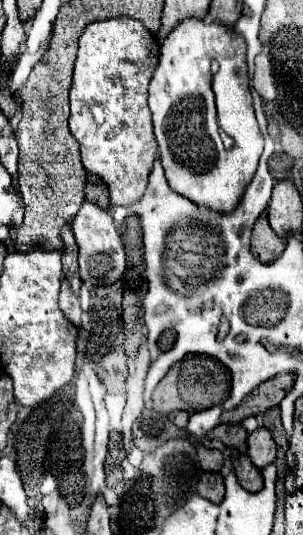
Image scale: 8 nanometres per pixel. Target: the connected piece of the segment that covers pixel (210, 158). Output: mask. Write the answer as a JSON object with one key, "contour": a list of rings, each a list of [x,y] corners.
{"contour":[[[186,19],[178,23],[160,47],[160,59],[150,81],[148,97],[160,161],[170,189],[218,213],[230,213],[238,205],[258,169],[264,147],[262,133],[246,137],[242,145],[234,145],[232,149],[226,149],[218,135],[212,61],[218,53],[216,41],[230,41],[230,33],[232,31],[224,25],[210,19]]]}

